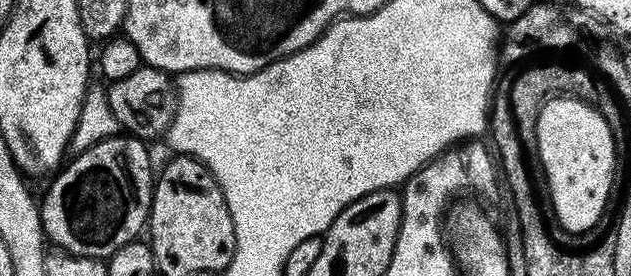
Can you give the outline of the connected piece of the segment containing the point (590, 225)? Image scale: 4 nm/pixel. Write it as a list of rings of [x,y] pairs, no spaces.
[[[554,95],[546,106],[536,113],[533,140],[538,141],[538,157],[546,172],[546,185],[550,188],[550,201],[558,221],[570,233],[589,234],[603,220],[606,200],[610,197],[610,187],[614,181],[614,133],[606,122],[606,117],[591,102],[579,101],[569,95]]]

